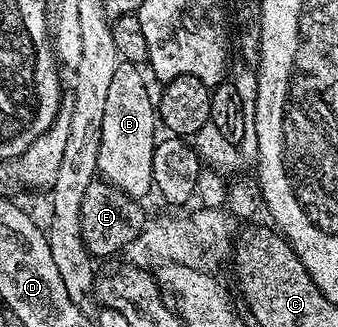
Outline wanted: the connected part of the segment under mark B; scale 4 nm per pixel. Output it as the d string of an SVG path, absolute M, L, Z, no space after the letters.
M120 61L117 71L113 72L98 146L98 173L136 200L144 199L154 187L153 152L157 141L155 130L159 128L157 106L140 70L134 62Z

